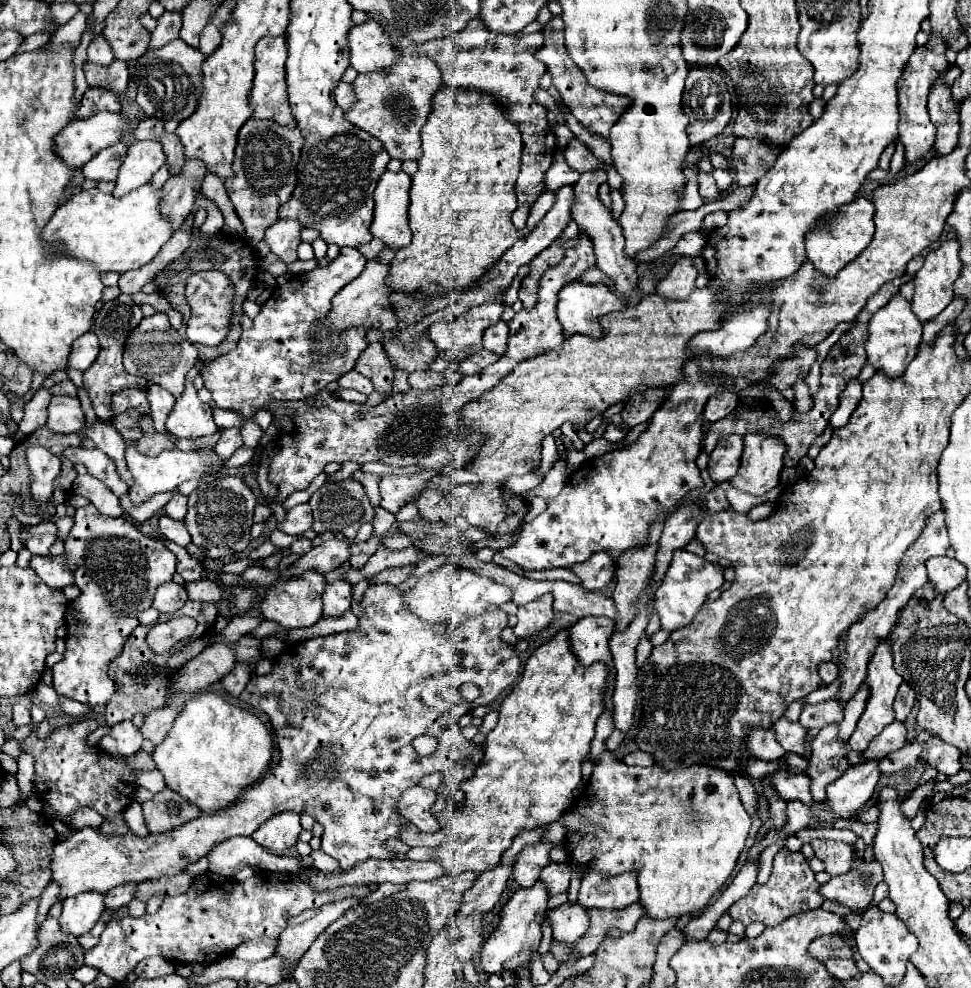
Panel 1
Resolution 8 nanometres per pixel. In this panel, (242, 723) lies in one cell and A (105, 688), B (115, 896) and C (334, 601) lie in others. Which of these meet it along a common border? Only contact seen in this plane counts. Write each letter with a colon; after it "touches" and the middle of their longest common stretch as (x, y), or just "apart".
A: apart
B: apart
C: apart

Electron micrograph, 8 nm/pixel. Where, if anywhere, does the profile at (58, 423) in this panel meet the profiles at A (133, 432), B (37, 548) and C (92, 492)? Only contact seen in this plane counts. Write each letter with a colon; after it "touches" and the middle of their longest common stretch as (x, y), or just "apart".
A: apart
B: apart
C: apart

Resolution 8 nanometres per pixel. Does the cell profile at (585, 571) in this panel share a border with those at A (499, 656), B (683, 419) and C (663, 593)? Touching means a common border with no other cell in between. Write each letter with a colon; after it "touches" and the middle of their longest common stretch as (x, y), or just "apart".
A: apart
B: touches (595, 554)
C: apart

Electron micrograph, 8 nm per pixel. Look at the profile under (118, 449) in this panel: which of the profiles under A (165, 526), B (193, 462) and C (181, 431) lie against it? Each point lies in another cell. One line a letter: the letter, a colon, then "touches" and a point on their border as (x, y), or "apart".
A: apart
B: touches (127, 465)
C: apart

